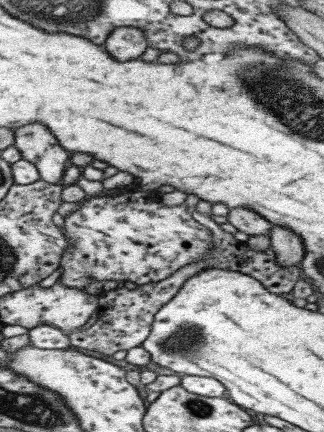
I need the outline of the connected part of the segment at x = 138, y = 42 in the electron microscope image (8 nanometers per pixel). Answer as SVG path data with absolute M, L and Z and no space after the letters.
M135 26L117 27L105 42L105 48L115 60L135 60L147 50L149 42L141 28Z

